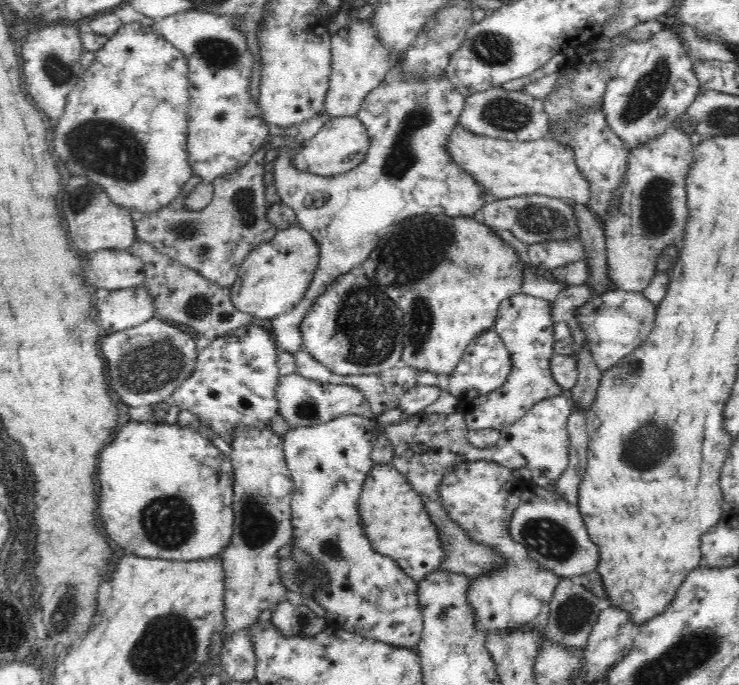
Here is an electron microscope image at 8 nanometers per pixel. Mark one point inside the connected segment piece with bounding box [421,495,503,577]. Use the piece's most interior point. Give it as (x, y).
(463, 555)

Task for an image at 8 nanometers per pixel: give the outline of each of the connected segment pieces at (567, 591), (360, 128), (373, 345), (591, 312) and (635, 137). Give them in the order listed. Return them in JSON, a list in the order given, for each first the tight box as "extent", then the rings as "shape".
[{"extent":[544,577,610,649],"shape":[[[563,577],[556,585],[552,602],[550,602],[550,612],[546,620],[546,628],[544,628],[546,629],[545,636],[568,647],[582,649],[587,645],[599,614],[610,606],[608,599],[594,595],[594,592],[584,585],[574,584],[570,577]]]},{"extent":[293,116,370,176],"shape":[[[357,116],[331,117],[294,156],[293,167],[318,176],[338,176],[364,162],[370,146],[370,135]]]},{"extent":[302,270,403,375],"shape":[[[361,270],[336,277],[314,301],[302,320],[303,346],[332,372],[345,375],[378,374],[400,365],[403,352],[402,312],[392,299],[372,284]]]},{"extent":[575,288,657,372],"shape":[[[613,288],[606,294],[592,295],[575,311],[577,324],[585,332],[594,362],[604,372],[644,344],[655,324],[657,306],[640,292],[623,292]]]},{"extent":[602,26,701,150],"shape":[[[664,26],[661,31],[645,41],[636,42],[630,38],[626,38],[620,45],[621,46],[610,55],[610,60],[608,60],[608,64],[606,64],[608,65],[608,71],[610,71],[610,82],[608,82],[608,86],[606,86],[602,107],[609,127],[625,142],[627,148],[634,150],[634,148],[640,148],[640,144],[658,138],[660,134],[664,134],[664,130],[668,130],[675,121],[680,120],[682,114],[685,113],[686,109],[692,104],[701,86],[699,80],[696,78],[691,58],[688,56],[686,43],[680,35],[680,32],[676,32],[672,26]]]}]

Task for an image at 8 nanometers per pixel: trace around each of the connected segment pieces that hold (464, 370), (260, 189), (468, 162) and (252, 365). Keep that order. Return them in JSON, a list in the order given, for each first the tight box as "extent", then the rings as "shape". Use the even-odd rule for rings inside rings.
[{"extent":[448,328,512,401],"shape":[[[493,328],[484,331],[475,338],[466,348],[460,362],[454,371],[449,374],[448,392],[461,401],[473,394],[488,395],[503,386],[512,372],[512,359],[510,351],[504,341]]]},{"extent":[135,146,277,289],"shape":[[[263,146],[251,156],[248,164],[244,164],[244,168],[214,179],[212,202],[202,210],[184,208],[184,199],[201,180],[192,175],[168,206],[156,212],[143,213],[141,219],[135,221],[137,238],[150,243],[157,252],[171,260],[196,270],[200,276],[216,282],[221,288],[230,289],[252,249],[272,239],[277,232],[267,219],[269,204],[264,197],[264,174],[269,169],[270,158],[271,155]]]},{"extent":[447,123,591,204],"shape":[[[460,123],[453,128],[447,140],[451,159],[497,199],[522,195],[544,195],[588,204],[591,199],[590,183],[582,176],[575,163],[575,152],[564,148],[557,140],[544,138],[530,142],[519,140],[484,138],[474,134]]]},{"extent":[172,324,281,444],"shape":[[[254,324],[236,328],[199,352],[190,376],[172,392],[172,404],[195,414],[203,426],[231,444],[236,429],[265,427],[278,414],[277,387],[281,374],[276,360],[276,343],[268,330]]]}]

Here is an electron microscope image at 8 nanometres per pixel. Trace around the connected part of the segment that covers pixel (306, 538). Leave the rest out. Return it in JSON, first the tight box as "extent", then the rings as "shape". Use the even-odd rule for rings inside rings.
{"extent":[284,414,423,652],"shape":[[[346,414],[346,416],[340,416],[340,418],[334,418],[330,422],[310,425],[309,427],[300,427],[298,429],[290,428],[290,430],[284,435],[284,450],[285,450],[285,461],[287,462],[287,467],[291,472],[291,481],[293,485],[293,496],[291,502],[291,511],[292,511],[292,525],[293,525],[293,535],[292,543],[295,548],[298,550],[306,551],[308,555],[316,559],[316,563],[324,565],[328,569],[328,577],[330,577],[330,584],[326,584],[324,588],[316,590],[314,596],[314,605],[317,609],[320,609],[324,612],[326,617],[327,624],[329,626],[334,626],[338,629],[347,630],[348,632],[353,632],[354,634],[362,635],[364,638],[377,640],[383,643],[388,643],[396,646],[403,646],[414,649],[414,652],[417,652],[417,644],[421,639],[423,633],[423,614],[419,606],[419,601],[417,598],[417,581],[406,576],[406,573],[390,558],[386,556],[380,556],[378,552],[372,550],[368,538],[364,536],[362,532],[362,519],[359,515],[358,510],[358,501],[361,496],[363,489],[363,484],[368,472],[375,465],[375,462],[371,459],[371,454],[374,448],[375,438],[377,436],[378,430],[381,430],[377,423],[377,416],[374,418],[364,418],[363,416],[358,416],[357,414]],[[394,598],[398,600],[400,598],[400,604],[402,604],[402,610],[396,608],[394,604]]]}

